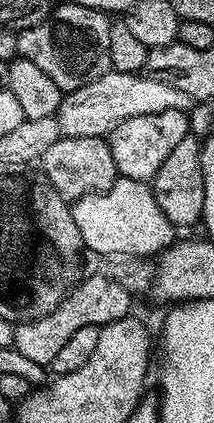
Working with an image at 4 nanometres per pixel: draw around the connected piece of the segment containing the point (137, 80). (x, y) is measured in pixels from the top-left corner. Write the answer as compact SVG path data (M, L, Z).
M111 69L82 88L67 91L60 102L58 121L63 137L104 138L111 134L118 124L122 124L122 120L130 120L143 114L161 114L167 110L187 112L193 105L194 99L189 94L178 92L178 88L170 88L170 84L162 84L162 80L145 76L143 73L127 74Z

